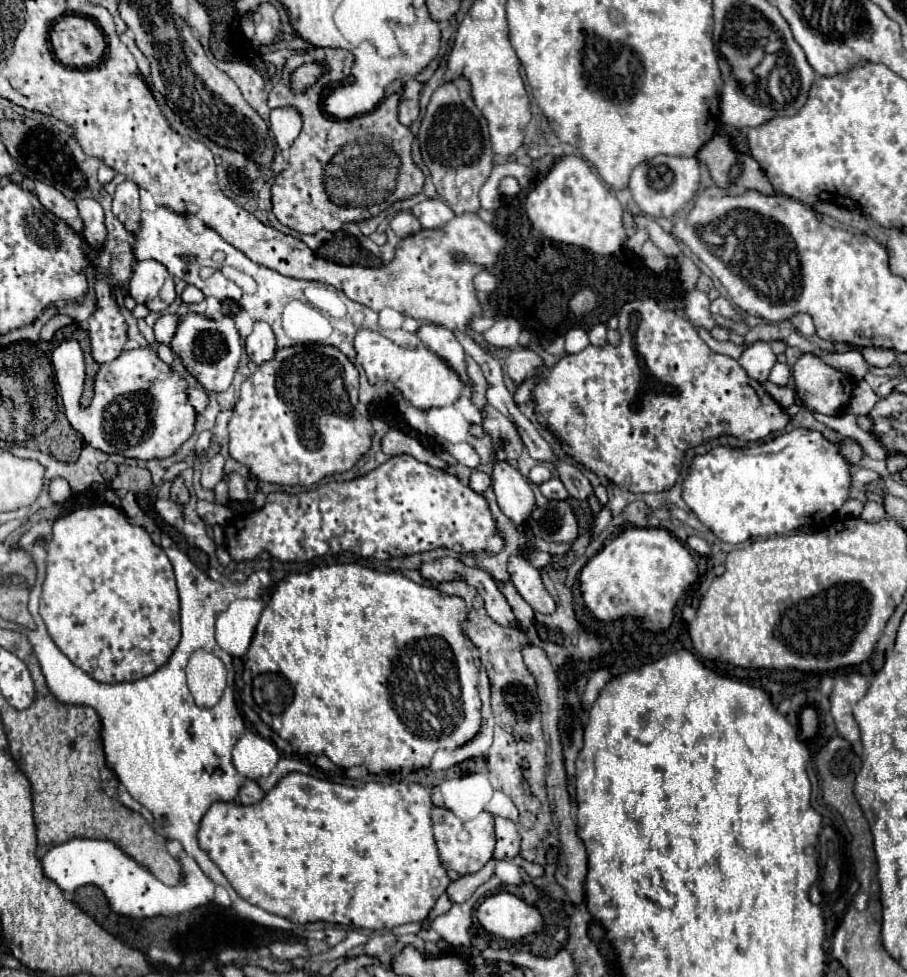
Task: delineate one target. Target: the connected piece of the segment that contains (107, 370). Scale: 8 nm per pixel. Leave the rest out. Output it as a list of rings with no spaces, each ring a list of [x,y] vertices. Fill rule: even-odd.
[[[125,350],[117,360],[101,364],[91,406],[69,408],[65,415],[95,450],[135,460],[159,460],[175,454],[193,434],[197,412],[187,404],[185,390],[185,378],[167,366],[155,350]]]

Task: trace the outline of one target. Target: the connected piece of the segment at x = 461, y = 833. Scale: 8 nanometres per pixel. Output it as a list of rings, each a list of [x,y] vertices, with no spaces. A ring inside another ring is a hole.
[[[433,808],[433,828],[435,828],[435,842],[439,848],[439,856],[445,868],[453,868],[455,872],[473,874],[481,870],[493,856],[495,836],[493,836],[493,816],[483,812],[473,820],[461,822],[451,810]]]

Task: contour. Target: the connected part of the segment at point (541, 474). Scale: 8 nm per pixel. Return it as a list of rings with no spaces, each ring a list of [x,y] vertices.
[[[537,464],[537,466],[533,466],[531,470],[529,470],[529,476],[527,476],[527,480],[531,482],[531,484],[543,484],[545,480],[549,480],[551,478],[551,470],[545,466],[545,464]]]

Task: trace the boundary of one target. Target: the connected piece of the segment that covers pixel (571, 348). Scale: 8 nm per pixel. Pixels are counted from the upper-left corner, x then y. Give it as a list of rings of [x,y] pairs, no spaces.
[[[573,328],[567,332],[565,336],[565,348],[569,354],[575,354],[575,352],[581,352],[583,348],[589,346],[589,336],[585,330],[581,328]]]

